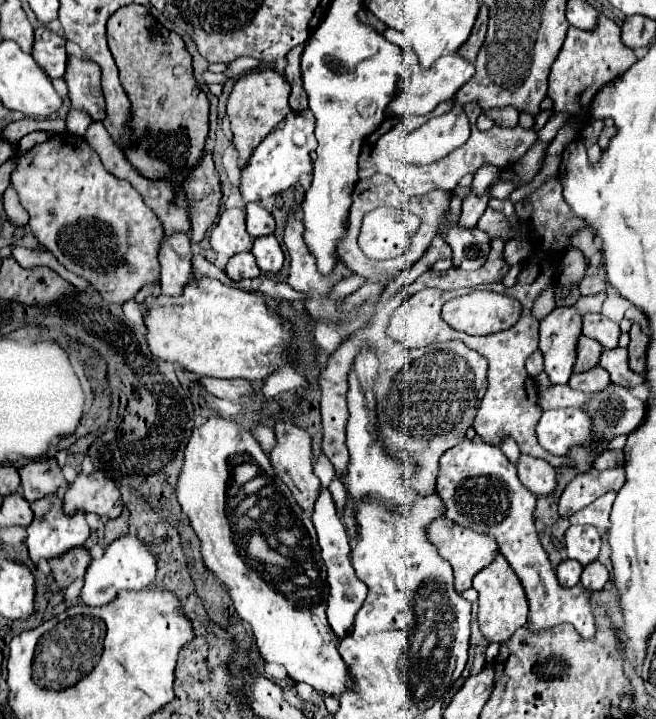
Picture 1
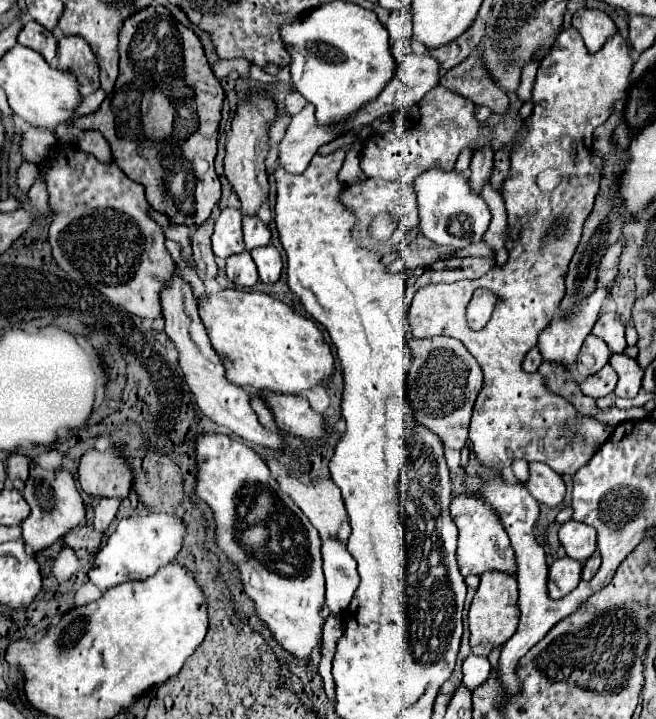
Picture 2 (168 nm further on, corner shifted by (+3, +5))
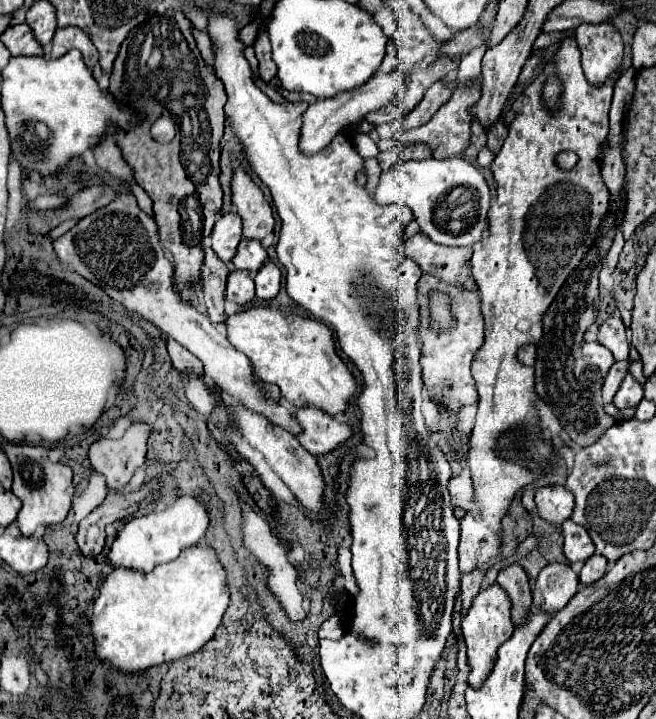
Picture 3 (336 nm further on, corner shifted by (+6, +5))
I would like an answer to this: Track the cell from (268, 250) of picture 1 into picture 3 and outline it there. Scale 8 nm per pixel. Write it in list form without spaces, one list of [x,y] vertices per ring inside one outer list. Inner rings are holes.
[[[267,262],[255,274],[255,286],[257,286],[257,298],[259,300],[263,300],[263,302],[273,300],[281,288],[281,270],[273,262]]]

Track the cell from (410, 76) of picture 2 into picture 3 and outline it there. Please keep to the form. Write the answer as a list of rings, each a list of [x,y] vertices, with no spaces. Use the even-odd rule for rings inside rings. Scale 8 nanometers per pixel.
[[[393,70],[389,74],[379,74],[379,76],[371,78],[369,82],[365,82],[359,88],[353,88],[349,92],[341,92],[341,94],[337,94],[333,98],[325,98],[325,100],[319,100],[319,102],[311,104],[307,108],[307,112],[303,114],[301,148],[307,154],[323,150],[335,138],[335,134],[339,134],[345,126],[357,124],[361,118],[365,118],[365,114],[369,114],[373,110],[379,110],[381,106],[387,106],[403,86],[405,86],[405,74],[399,72],[399,70]]]

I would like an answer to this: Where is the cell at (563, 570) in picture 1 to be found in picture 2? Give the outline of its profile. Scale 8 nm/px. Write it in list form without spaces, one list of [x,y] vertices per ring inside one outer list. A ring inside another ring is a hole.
[[[570,556],[554,560],[548,574],[548,594],[552,598],[562,598],[572,592],[580,582],[580,572],[582,564],[578,560],[572,560]]]

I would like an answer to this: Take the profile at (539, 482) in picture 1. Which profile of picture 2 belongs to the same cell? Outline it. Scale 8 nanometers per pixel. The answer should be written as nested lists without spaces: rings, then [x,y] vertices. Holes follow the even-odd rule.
[[[530,462],[530,478],[526,486],[530,494],[546,506],[558,506],[564,500],[564,480],[546,464]]]

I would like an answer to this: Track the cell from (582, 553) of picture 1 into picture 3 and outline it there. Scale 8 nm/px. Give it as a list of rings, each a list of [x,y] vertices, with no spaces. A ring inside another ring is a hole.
[[[567,520],[563,524],[563,536],[565,536],[565,546],[563,546],[563,552],[567,556],[567,560],[571,564],[575,562],[585,562],[589,556],[593,556],[595,552],[595,546],[591,542],[591,536],[589,532],[575,524],[573,520]]]

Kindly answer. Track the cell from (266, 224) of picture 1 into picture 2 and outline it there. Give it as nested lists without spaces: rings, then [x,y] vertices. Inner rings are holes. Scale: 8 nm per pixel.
[[[244,216],[244,242],[252,250],[270,242],[270,228],[258,216]]]

